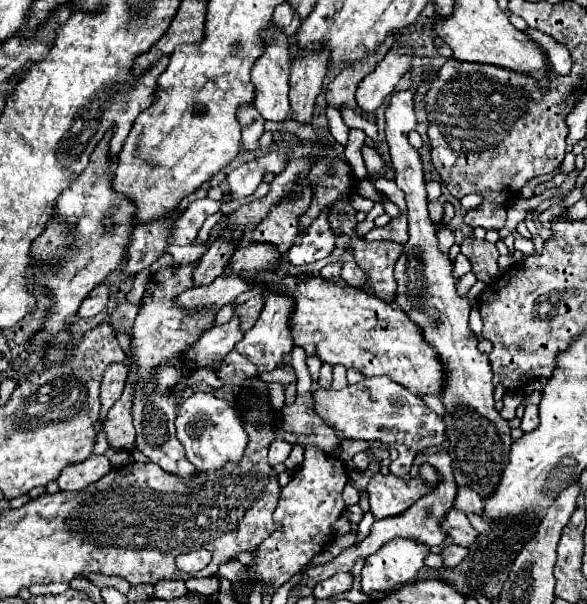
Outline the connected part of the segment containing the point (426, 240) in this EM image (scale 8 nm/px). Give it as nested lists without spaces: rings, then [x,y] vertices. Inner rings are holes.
[[[397,91],[391,99],[391,105],[385,113],[387,127],[385,137],[389,143],[391,161],[395,167],[395,181],[405,191],[407,209],[409,209],[409,241],[403,247],[401,257],[395,263],[395,281],[397,281],[397,305],[409,315],[413,323],[423,329],[425,341],[437,349],[449,383],[441,393],[441,401],[447,409],[443,417],[447,423],[447,445],[449,457],[453,459],[453,475],[457,487],[469,487],[477,491],[483,499],[491,497],[497,489],[503,469],[507,467],[509,447],[513,443],[509,423],[503,421],[495,409],[493,399],[493,373],[487,361],[487,355],[479,353],[477,337],[469,329],[469,311],[475,297],[481,295],[485,283],[475,283],[467,297],[459,297],[455,291],[457,279],[451,277],[453,265],[449,255],[441,253],[437,247],[435,225],[427,213],[427,191],[425,175],[417,149],[407,141],[407,133],[415,129],[415,111],[413,111],[413,91]]]

